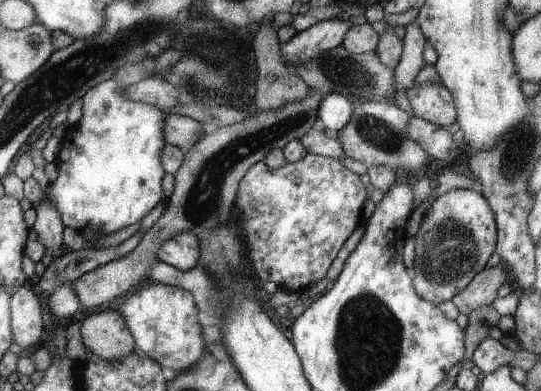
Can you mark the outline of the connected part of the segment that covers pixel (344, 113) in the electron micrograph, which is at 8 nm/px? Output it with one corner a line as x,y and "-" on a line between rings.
341,93
324,95
316,108
318,125
327,132
339,134
342,128
350,122
355,104

